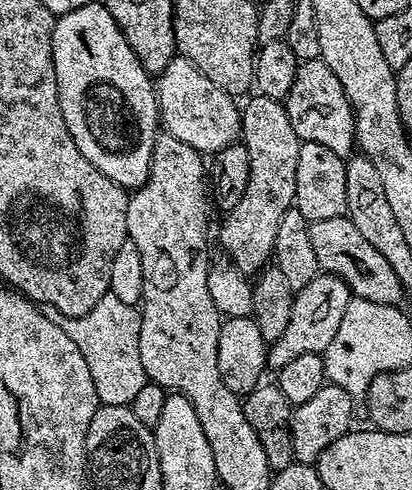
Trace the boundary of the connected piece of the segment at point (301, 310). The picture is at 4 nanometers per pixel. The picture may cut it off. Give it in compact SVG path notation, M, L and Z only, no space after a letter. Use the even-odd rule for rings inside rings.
M320 274L308 282L300 291L294 293L292 318L288 318L288 330L280 339L273 341L268 348L268 364L277 370L288 366L292 358L299 354L320 354L332 342L336 329L340 327L340 318L344 318L344 309L352 298L350 288L338 276Z

